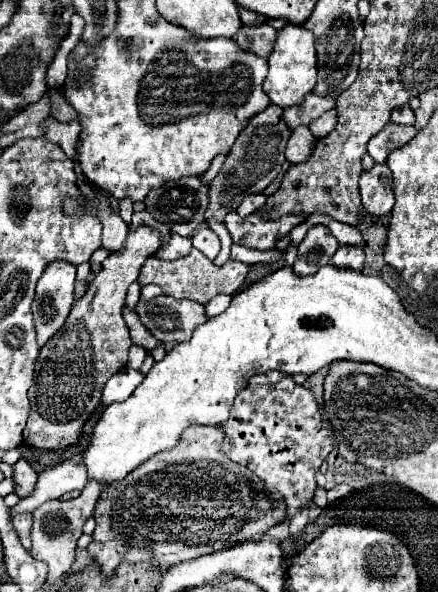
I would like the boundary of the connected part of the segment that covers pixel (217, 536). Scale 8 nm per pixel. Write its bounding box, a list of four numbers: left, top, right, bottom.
[89,426,285,576]

